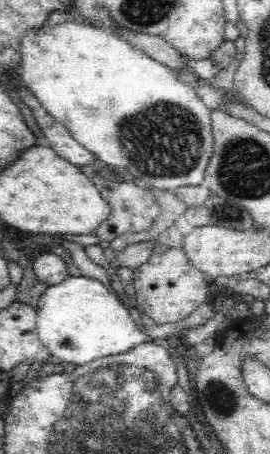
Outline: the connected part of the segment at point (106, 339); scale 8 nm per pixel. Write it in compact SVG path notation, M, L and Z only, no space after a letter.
M69 276L57 285L50 285L40 297L36 308L38 338L53 357L63 365L83 366L111 355L127 353L135 346L148 342L150 337L143 332L131 317L130 310L124 306L108 284L85 276Z

